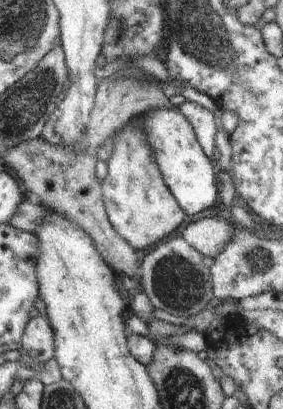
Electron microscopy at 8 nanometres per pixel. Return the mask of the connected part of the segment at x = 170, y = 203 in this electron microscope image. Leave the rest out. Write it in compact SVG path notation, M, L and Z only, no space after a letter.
M131 118L125 126L124 131L118 138L118 142L115 145L114 153L108 160L109 170L106 177L100 181L102 184L102 199L108 216L110 225L113 226L115 232L119 234L121 238L133 250L136 250L138 257L142 255L142 252L146 249L155 247L161 240L165 240L165 235L174 233L177 228L185 224L186 212L179 206L179 203L175 200L171 191L165 186L163 182L158 163L155 160L152 148L146 141L142 127L135 127L134 120Z

